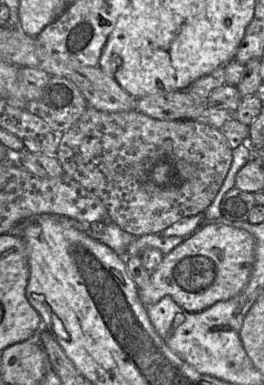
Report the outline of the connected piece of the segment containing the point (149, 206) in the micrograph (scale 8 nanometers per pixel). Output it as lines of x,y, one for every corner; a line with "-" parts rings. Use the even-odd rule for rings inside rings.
88,106
80,119
70,129
58,135
60,136
60,144
55,156
60,162
64,173
77,181
85,189
98,196
106,206
111,221
118,225
122,230
136,237
150,234
160,234
163,230
183,218
195,216
199,213
204,213
204,211
209,207
218,191
220,190
232,163
233,150
230,148
227,139
219,129
196,120
159,120
149,117
137,110
109,113
98,111
-
157,163
170,163
174,168
177,181
174,182
171,186
158,186
154,183
147,183
146,179
148,170
150,170

